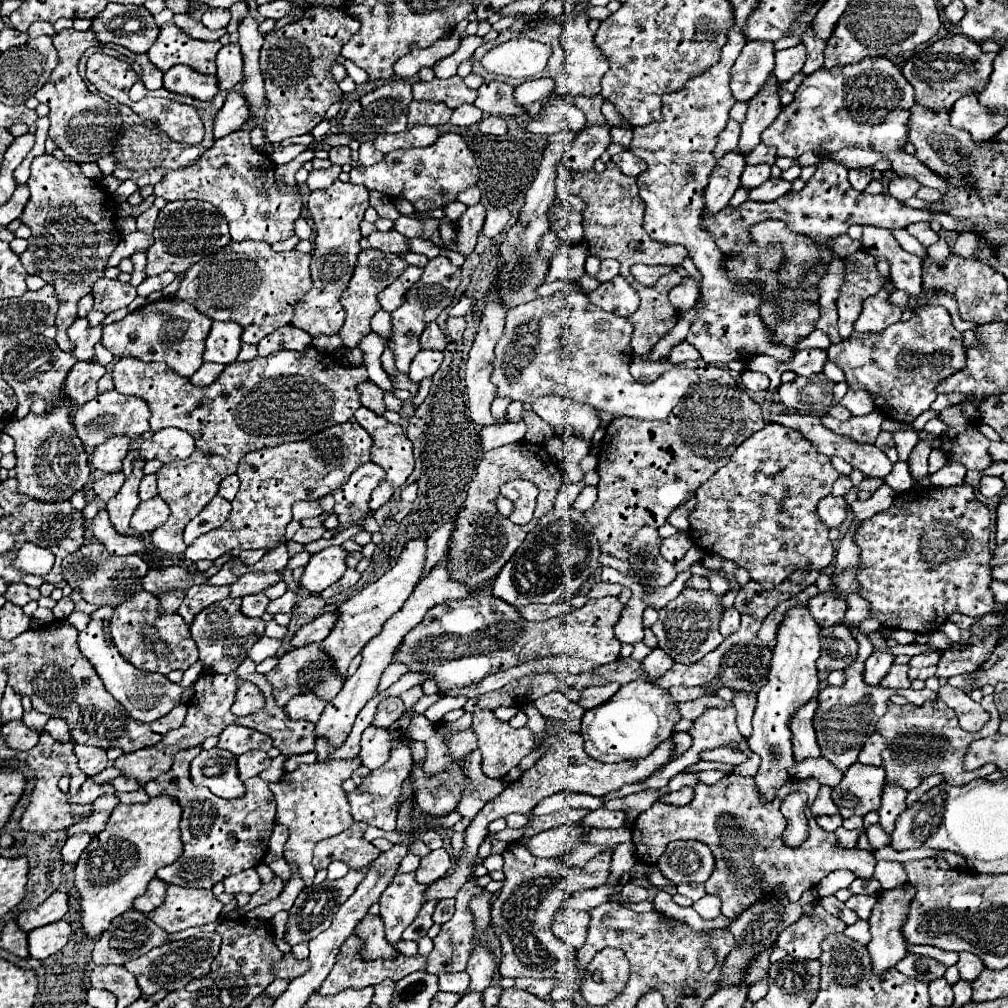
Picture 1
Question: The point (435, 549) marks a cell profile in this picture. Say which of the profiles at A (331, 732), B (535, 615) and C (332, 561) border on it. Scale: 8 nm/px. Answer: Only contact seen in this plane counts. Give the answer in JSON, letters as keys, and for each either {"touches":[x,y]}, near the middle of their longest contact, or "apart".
{"A":{"touches":[433,568]},"B":"apart","C":"apart"}

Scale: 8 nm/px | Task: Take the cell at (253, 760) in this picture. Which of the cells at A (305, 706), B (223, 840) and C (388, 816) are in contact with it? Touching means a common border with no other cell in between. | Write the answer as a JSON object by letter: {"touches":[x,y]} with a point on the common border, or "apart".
{"A":"apart","B":{"touches":[250,777]},"C":"apart"}

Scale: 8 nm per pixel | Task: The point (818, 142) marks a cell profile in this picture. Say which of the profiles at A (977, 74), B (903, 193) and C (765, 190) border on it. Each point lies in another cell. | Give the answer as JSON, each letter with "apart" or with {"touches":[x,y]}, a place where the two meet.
{"A":{"touches":[909,83]},"B":{"touches":[912,178]},"C":"apart"}

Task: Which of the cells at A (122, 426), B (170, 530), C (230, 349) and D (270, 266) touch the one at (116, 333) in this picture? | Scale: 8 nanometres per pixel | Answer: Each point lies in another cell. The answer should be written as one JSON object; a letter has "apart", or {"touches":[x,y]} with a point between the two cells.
{"A":"apart","B":{"touches":[155,361]},"C":{"touches":[205,340]},"D":{"touches":[194,307]}}

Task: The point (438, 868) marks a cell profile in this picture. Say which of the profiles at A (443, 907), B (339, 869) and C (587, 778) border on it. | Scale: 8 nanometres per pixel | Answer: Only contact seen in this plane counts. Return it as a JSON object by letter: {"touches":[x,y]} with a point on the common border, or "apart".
{"A":"apart","B":"apart","C":{"touches":[437,879]}}

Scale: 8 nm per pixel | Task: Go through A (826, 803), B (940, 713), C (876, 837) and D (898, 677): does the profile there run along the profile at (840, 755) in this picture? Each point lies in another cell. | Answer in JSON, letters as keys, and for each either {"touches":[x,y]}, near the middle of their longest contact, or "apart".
{"A":"apart","B":{"touches":[922,703]},"C":"apart","D":{"touches":[894,688]}}

